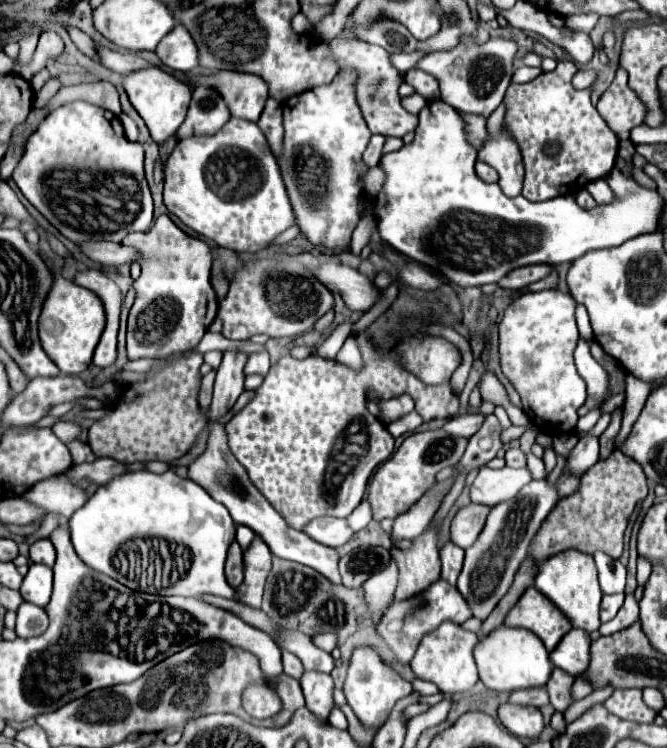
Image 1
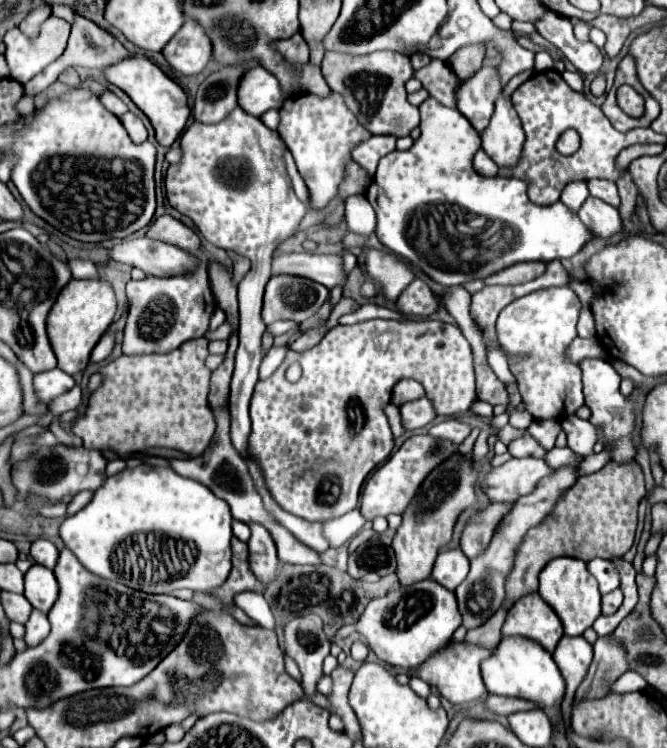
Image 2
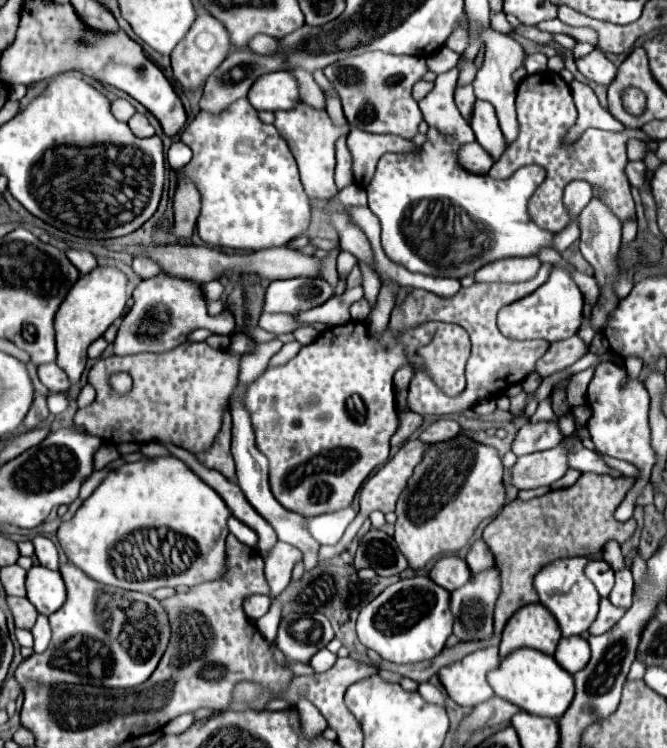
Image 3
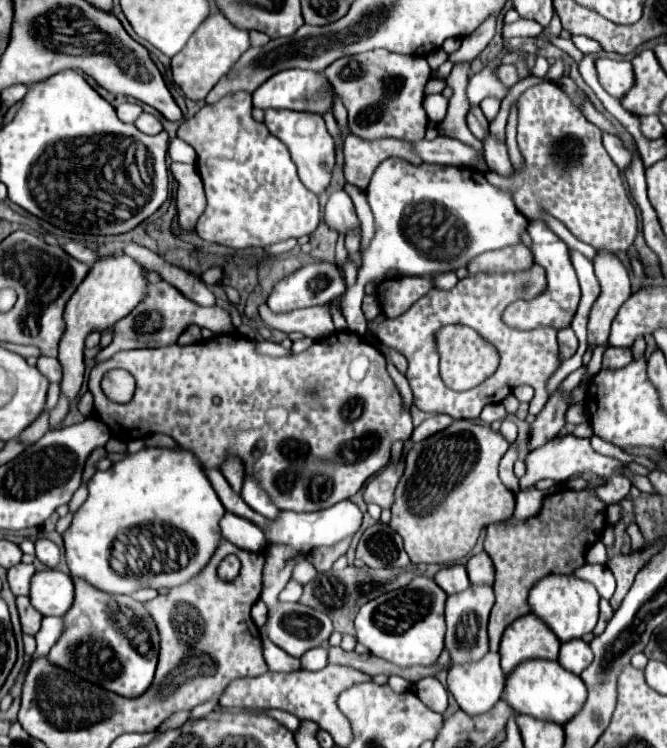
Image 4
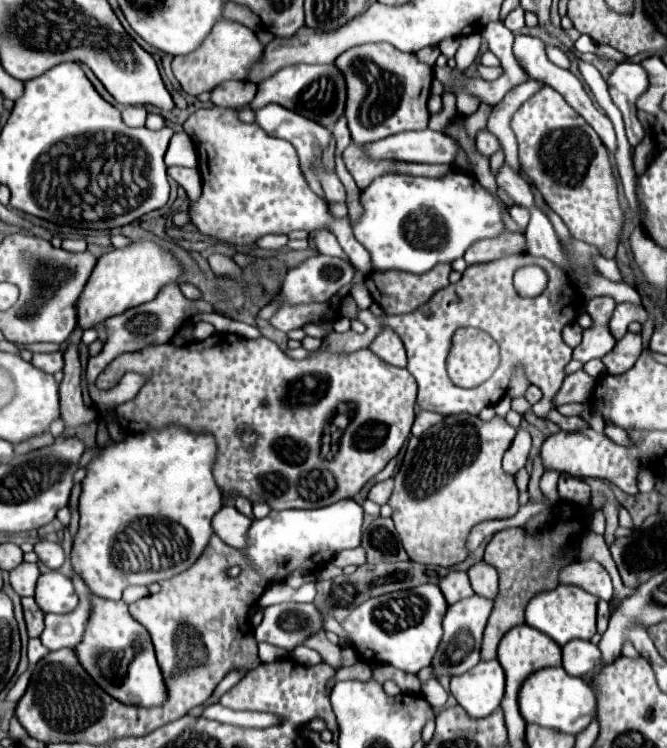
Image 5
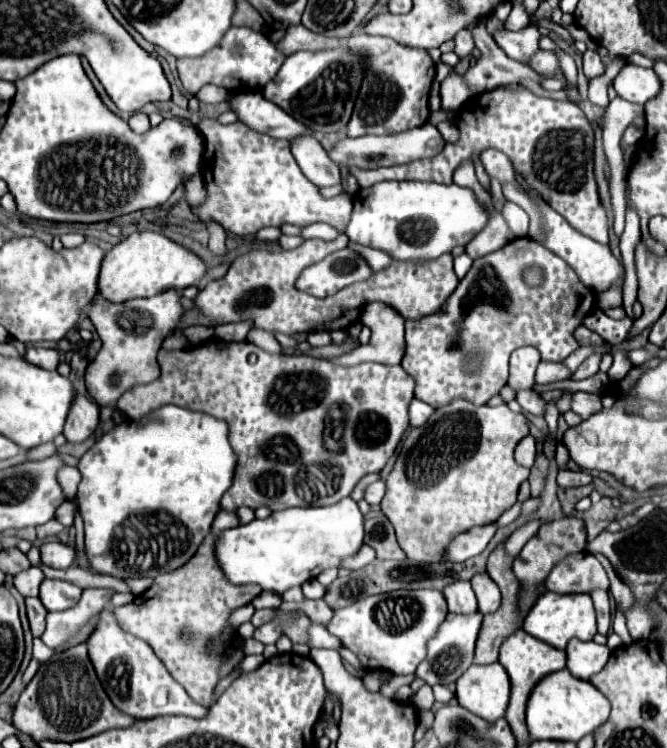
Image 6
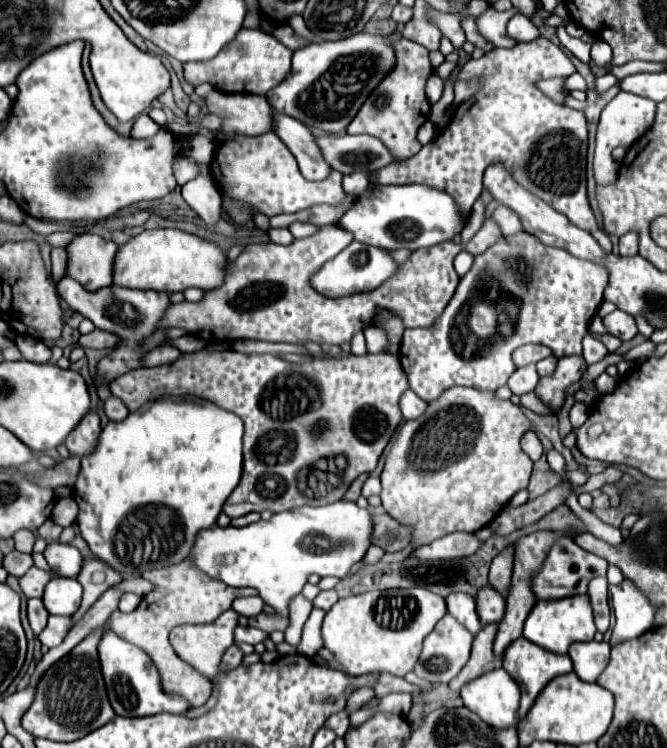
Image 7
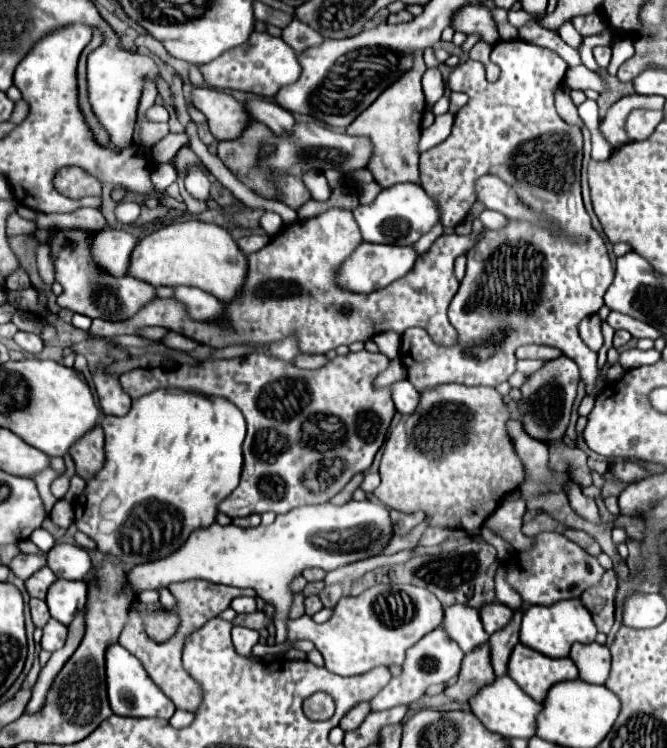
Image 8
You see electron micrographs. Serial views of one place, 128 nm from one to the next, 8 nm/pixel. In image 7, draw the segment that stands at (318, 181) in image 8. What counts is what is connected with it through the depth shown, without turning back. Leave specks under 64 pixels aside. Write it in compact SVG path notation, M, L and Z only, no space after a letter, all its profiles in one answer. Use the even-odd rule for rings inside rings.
M276 114L274 132L294 154L304 178L326 180L326 176L332 172L332 168L330 168L330 164L326 164L324 156L320 156L320 148L316 148L316 138L300 120L292 120L290 116Z

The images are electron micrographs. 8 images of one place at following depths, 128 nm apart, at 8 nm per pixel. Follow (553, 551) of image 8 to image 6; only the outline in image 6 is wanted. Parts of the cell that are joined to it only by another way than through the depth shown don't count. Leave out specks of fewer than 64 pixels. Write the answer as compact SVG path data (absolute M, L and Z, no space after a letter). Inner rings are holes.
M580 552L566 556L546 578L546 588L558 594L578 594L592 592L596 588L604 588L608 592L610 582L602 564L590 554Z

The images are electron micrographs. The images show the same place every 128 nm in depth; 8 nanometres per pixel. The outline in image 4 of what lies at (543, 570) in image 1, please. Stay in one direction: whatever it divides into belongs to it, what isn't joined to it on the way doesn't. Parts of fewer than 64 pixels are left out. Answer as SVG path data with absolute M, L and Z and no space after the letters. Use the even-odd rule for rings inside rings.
M600 540L588 550L586 562L606 562L606 546ZM544 576L534 584L530 590L530 606L536 616L540 616L550 630L560 638L560 642L568 642L574 638L582 638L584 634L590 634L598 622L598 592L592 584L576 578L576 576Z

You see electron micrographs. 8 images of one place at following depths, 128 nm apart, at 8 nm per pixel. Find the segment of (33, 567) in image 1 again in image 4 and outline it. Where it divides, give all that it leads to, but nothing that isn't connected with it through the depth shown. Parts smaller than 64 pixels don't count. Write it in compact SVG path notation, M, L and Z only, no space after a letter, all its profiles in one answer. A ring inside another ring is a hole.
M42 570L32 576L32 606L42 616L64 616L74 602L72 578L60 570Z

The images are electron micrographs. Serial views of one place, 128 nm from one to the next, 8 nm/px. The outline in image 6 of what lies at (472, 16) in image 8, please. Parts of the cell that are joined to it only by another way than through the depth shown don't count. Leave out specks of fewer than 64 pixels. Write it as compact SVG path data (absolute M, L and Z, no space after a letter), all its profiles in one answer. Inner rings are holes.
M528 26L526 30L516 30L516 32L502 30L502 32L496 32L494 40L512 60L520 60L522 64L528 64L528 60L532 60L532 56L538 52L540 32L534 26Z

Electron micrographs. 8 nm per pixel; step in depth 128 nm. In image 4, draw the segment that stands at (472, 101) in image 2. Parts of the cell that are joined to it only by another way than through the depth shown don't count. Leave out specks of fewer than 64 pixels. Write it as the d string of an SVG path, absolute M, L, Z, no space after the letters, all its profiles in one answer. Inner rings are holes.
M486 98L486 100L482 100L482 102L480 102L480 108L482 108L482 112L484 112L486 120L488 120L488 122L492 122L492 120L496 118L498 110L500 110L500 102L498 102L496 98ZM492 132L488 136L488 140L484 140L484 160L486 160L488 168L498 174L510 176L514 170L510 164L510 158L508 158L506 144L502 140L498 140Z

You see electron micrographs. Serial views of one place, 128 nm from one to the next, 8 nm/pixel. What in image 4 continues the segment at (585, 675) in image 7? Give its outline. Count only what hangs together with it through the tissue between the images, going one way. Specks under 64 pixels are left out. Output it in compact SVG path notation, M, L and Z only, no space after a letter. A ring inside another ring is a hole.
M580 638L564 642L560 648L560 654L558 654L558 662L574 674L580 674L592 662L592 658L594 656L592 656L590 644Z

